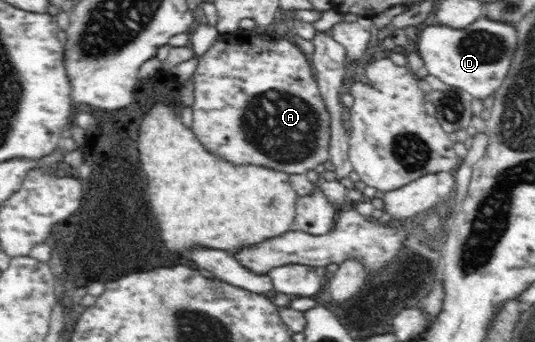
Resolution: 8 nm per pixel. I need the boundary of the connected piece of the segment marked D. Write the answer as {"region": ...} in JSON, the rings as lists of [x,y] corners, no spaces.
{"region":[[[485,17],[477,19],[465,29],[439,25],[425,27],[418,41],[409,44],[409,50],[414,49],[423,59],[428,75],[434,75],[446,85],[464,90],[471,97],[481,100],[498,92],[517,48],[518,37],[514,25]]]}

